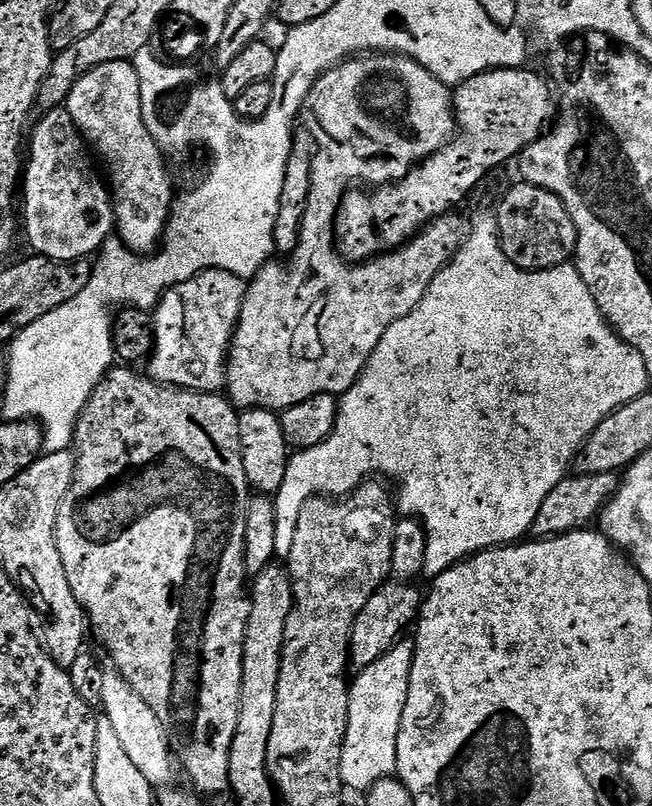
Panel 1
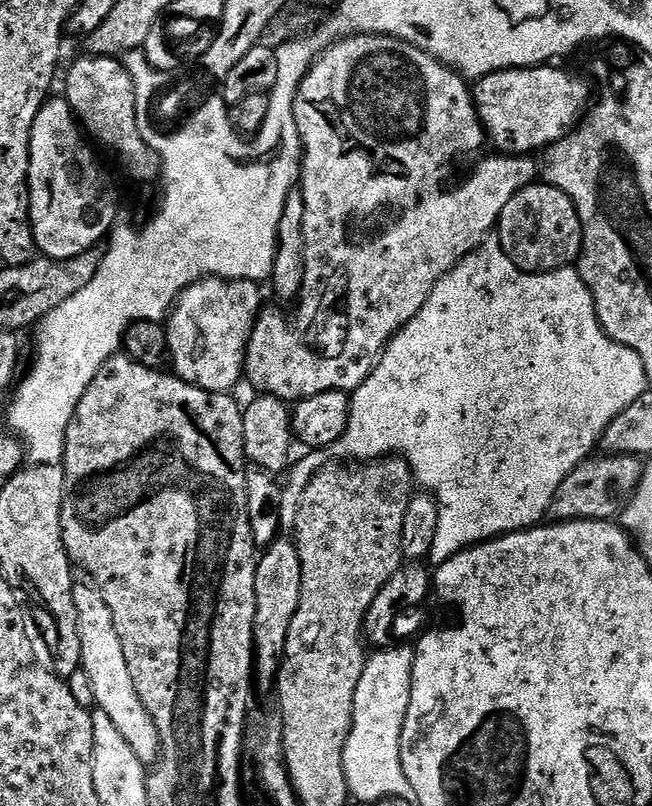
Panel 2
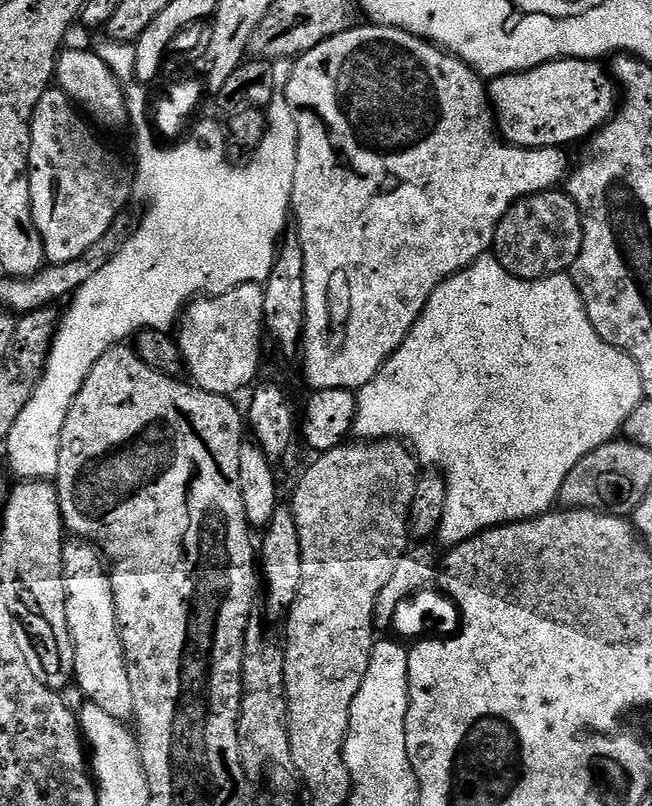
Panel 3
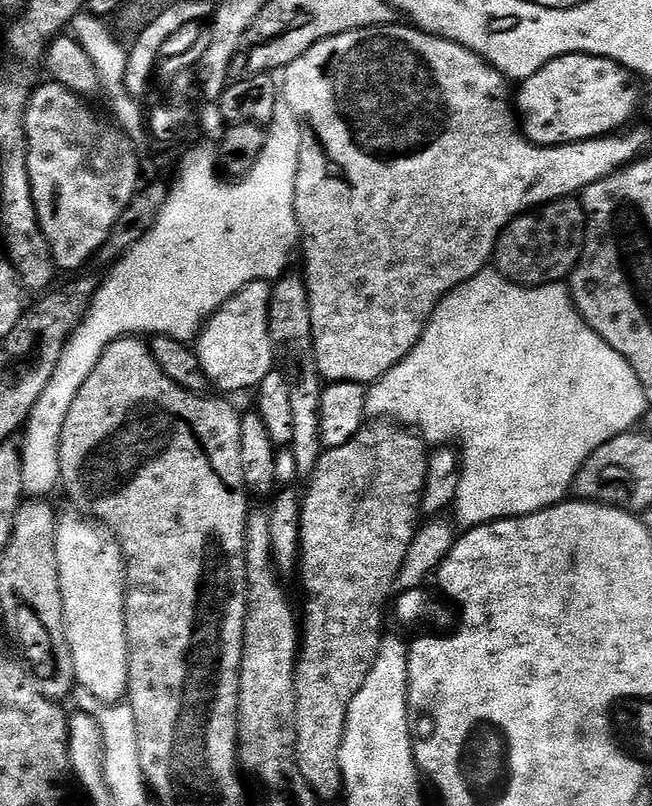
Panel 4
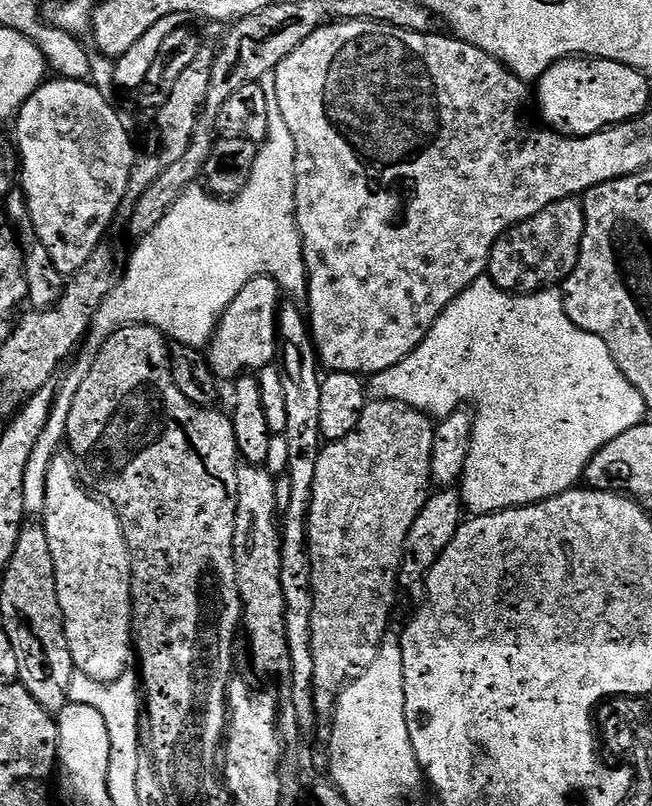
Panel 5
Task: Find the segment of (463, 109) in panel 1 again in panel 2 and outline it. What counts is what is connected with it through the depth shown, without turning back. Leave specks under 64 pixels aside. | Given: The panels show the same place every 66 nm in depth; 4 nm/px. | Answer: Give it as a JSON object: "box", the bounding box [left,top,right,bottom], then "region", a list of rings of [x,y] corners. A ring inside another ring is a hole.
{"box":[474,66,590,156],"region":[[[537,66],[534,68],[507,68],[501,72],[492,72],[489,76],[482,76],[474,84],[474,103],[476,105],[476,113],[480,115],[480,122],[484,126],[487,139],[493,144],[493,149],[499,150],[501,153],[509,156],[522,156],[525,154],[536,154],[541,150],[547,150],[551,144],[557,144],[563,136],[569,136],[572,129],[584,119],[590,107],[590,92],[588,96],[588,88],[576,76],[571,76],[568,72],[556,68],[560,66]]]}

